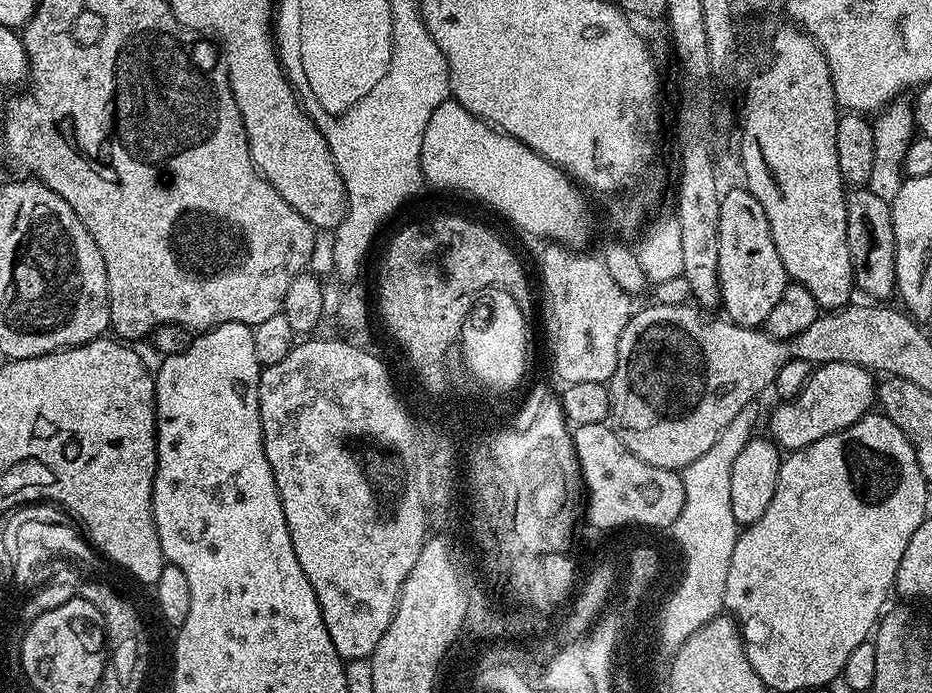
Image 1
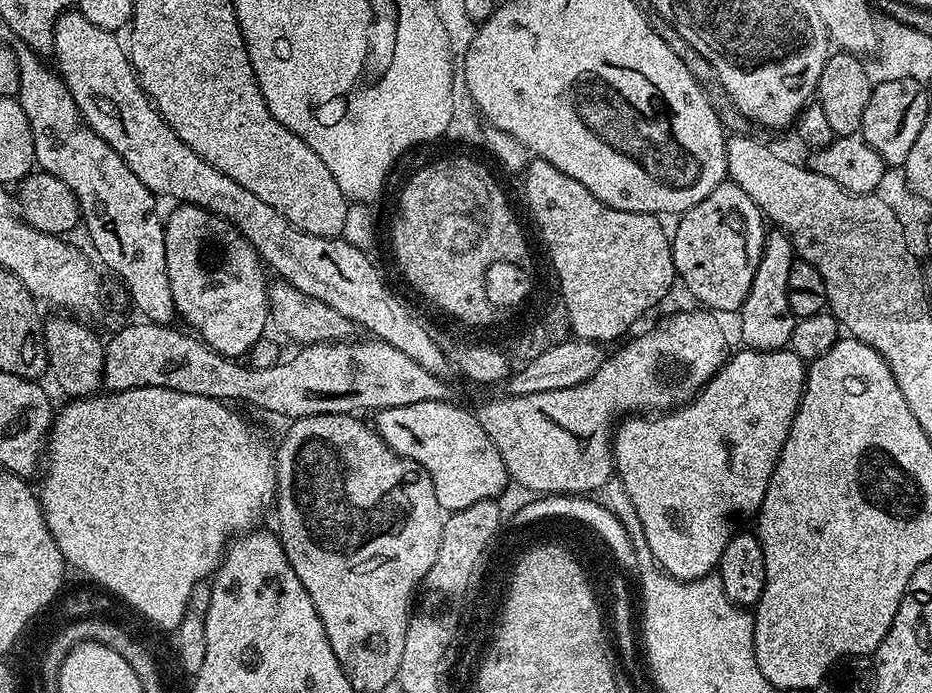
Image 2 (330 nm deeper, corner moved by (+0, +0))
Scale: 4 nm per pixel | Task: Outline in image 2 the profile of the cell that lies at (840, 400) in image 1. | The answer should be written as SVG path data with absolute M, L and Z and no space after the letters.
M744 348L739 351L733 351L729 355L722 367L714 374L714 378L693 400L663 414L629 415L627 418L621 419L614 428L612 458L615 475L622 482L626 494L630 494L630 502L634 502L638 522L642 522L642 530L646 530L646 542L650 542L650 552L654 554L656 563L676 580L697 580L709 575L719 565L722 550L726 550L726 542L730 542L730 538L736 535L738 529L743 525L740 523L748 515L751 517L753 514L759 513L762 498L766 498L766 486L774 474L774 466L782 454L782 446L790 434L794 414L798 410L800 399L804 393L806 361L798 354L794 354L788 348L779 348L773 352L759 352L753 348Z

